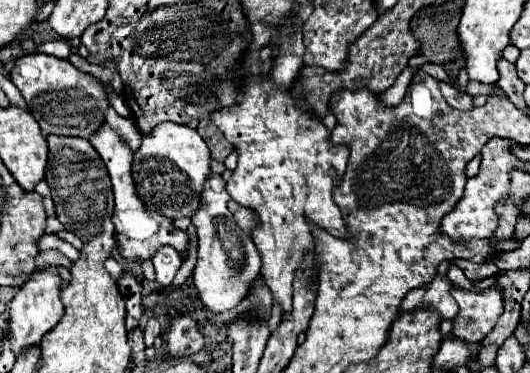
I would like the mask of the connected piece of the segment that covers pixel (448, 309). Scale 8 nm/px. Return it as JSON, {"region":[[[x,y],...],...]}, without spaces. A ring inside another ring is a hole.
{"region":[[[435,277],[433,283],[409,291],[405,295],[405,303],[401,303],[401,313],[409,313],[415,309],[431,309],[441,315],[441,319],[453,319],[457,315],[457,303],[449,295],[451,281],[447,277]]]}

